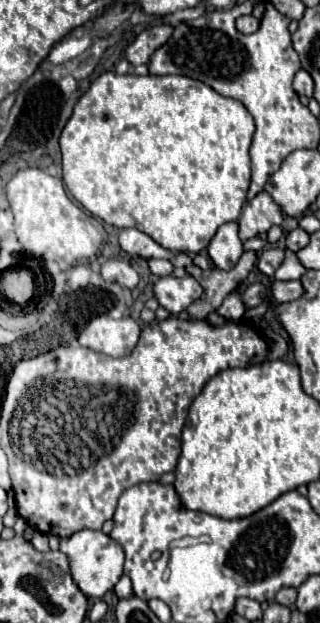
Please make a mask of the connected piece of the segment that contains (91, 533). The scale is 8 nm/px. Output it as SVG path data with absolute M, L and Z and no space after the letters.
M81 530L81 532L75 532L69 538L63 538L61 540L61 552L65 552L67 558L69 558L69 568L71 568L71 576L75 580L75 584L89 598L101 598L123 576L125 554L101 530Z

